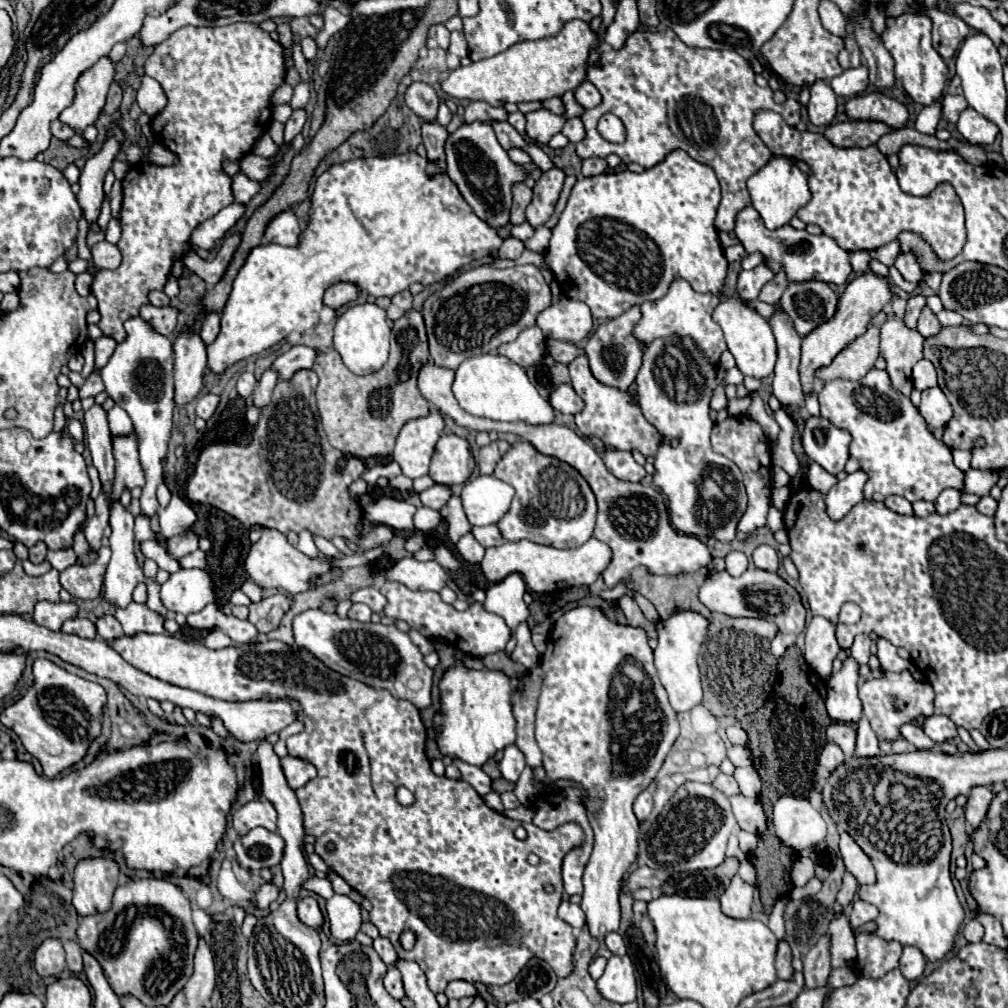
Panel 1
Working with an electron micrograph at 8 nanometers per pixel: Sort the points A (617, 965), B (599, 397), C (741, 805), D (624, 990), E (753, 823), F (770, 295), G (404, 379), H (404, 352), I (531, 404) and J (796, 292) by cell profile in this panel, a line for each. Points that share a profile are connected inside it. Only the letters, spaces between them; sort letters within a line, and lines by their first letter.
A D
B
C E
F
G H
I
J

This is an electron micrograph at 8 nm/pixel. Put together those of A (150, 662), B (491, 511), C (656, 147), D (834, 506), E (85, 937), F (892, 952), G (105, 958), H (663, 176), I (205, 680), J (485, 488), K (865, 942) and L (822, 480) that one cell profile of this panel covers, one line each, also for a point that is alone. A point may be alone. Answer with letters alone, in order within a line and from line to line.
A I
B J
C
D
E G
F K
H
L

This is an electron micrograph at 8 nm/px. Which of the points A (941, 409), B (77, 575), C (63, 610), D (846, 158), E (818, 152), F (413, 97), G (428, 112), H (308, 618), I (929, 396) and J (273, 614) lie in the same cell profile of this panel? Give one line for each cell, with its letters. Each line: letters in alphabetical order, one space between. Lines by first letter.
A I
B
C
D E
F G
H
J

